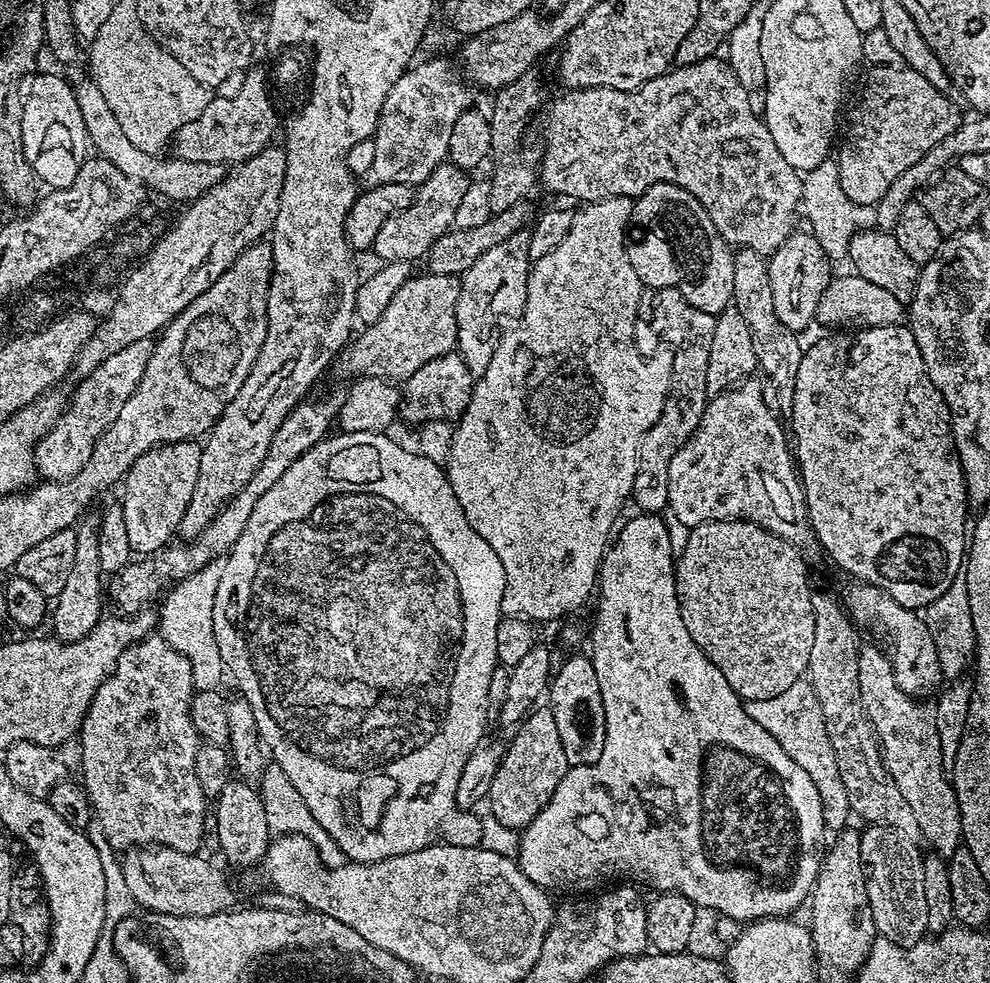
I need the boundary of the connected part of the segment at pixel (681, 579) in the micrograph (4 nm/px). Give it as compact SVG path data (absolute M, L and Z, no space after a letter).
M711 520L708 524L697 524L695 528L687 533L688 541L684 544L684 553L680 560L675 561L676 566L676 606L682 614L682 622L694 638L694 642L722 670L722 678L730 682L730 686L741 700L761 700L762 698L774 698L778 694L783 694L794 686L807 673L810 662L810 646L814 646L814 606L812 605L813 585L808 585L808 568L804 565L801 549L789 540L775 536L773 532L766 528L759 528L757 524L751 524L749 520Z

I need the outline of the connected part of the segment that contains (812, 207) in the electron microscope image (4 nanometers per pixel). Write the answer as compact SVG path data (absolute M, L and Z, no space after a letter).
M829 158L823 160L818 166L814 166L814 170L803 173L802 183L804 189L802 190L802 210L806 214L810 225L810 230L816 238L818 238L819 245L822 246L823 252L827 254L829 260L839 262L845 261L848 257L849 244L852 241L853 234L860 230L866 230L876 226L877 212L873 205L859 204L853 202L846 194L846 190L842 190L842 178L838 178L838 166L836 160Z

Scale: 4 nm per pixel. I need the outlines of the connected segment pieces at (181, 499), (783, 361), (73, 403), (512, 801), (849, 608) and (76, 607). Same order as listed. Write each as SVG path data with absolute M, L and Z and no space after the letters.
M184 441L155 448L135 460L124 479L125 496L120 506L133 553L159 553L173 541L172 536L177 535L182 516L197 485L200 449L199 443Z
M741 248L733 255L732 261L734 290L731 307L736 308L746 321L746 326L750 326L750 338L754 338L754 354L759 371L765 372L767 382L776 380L776 384L780 384L780 404L784 404L784 418L790 418L794 414L794 382L798 378L798 366L804 357L801 337L782 326L782 321L774 310L774 294L770 290L767 259L754 250Z
M151 339L134 342L114 354L110 354L110 358L106 358L106 362L102 362L90 375L79 381L80 385L77 386L76 393L70 396L64 413L58 418L56 425L36 444L36 470L45 481L73 480L90 462L96 443L114 422L114 418L118 418L122 406L126 406L126 402L135 394L138 382L142 382L142 374L146 370L148 359L152 357L153 349L154 344Z
M540 706L529 712L524 723L511 733L508 749L503 749L497 774L486 797L486 804L492 807L490 816L502 825L513 829L526 826L550 802L561 772L552 760L565 761L562 754L562 738L558 738L558 725L554 722L551 707Z
M852 582L845 590L842 607L854 625L861 629L881 628L888 635L893 648L893 652L890 652L892 673L903 692L913 698L924 698L920 696L927 692L935 693L941 687L942 677L934 638L927 629L925 617L919 611L894 602L894 598L890 598L890 594L886 594L878 586L863 582Z
M79 525L77 545L74 553L74 564L66 575L63 593L55 598L50 608L50 623L52 622L51 635L64 644L77 644L102 618L100 612L100 595L104 592L102 573L100 571L100 559L98 558L99 531L97 525Z

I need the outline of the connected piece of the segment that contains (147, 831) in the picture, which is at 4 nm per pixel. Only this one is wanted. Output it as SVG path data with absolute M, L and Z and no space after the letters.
M149 634L139 643L132 644L120 655L119 659L116 660L116 669L108 675L106 682L102 682L102 686L104 692L96 691L100 700L92 699L92 704L88 707L88 713L84 715L84 722L81 724L78 733L81 744L81 766L78 772L80 776L84 775L82 787L88 796L88 801L92 803L95 823L97 825L100 823L100 828L104 831L104 836L112 848L143 850L149 846L155 846L157 848L173 848L178 852L199 853L201 851L200 843L204 840L204 803L206 803L206 797L195 774L195 762L198 759L198 753L196 753L198 737L194 730L194 722L190 718L194 689L188 661L178 655L158 634Z

